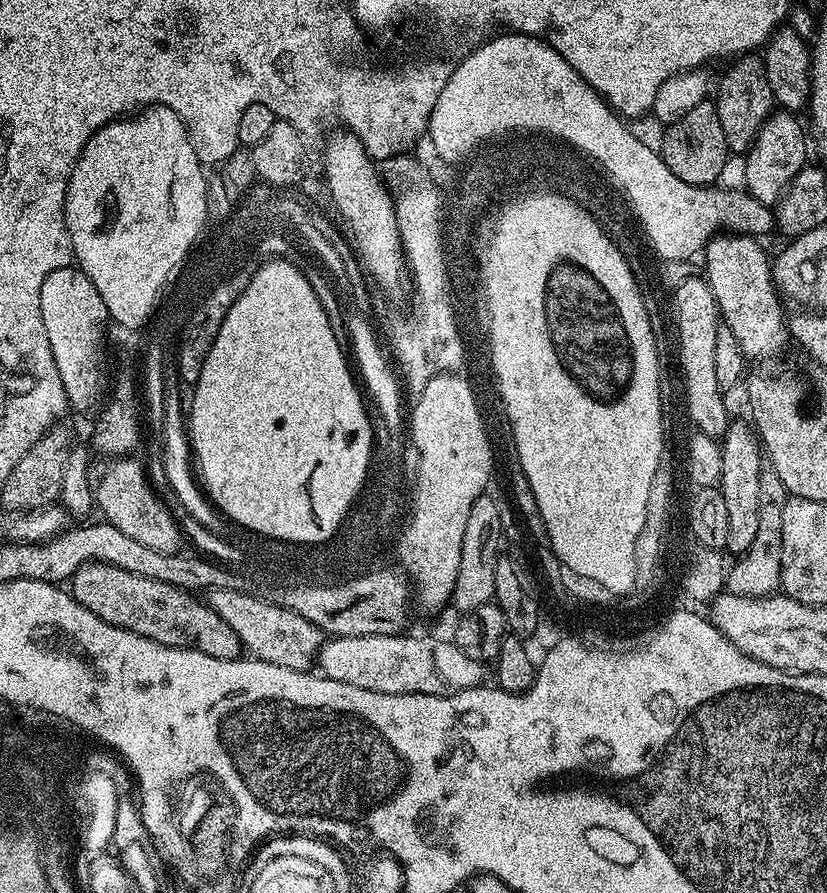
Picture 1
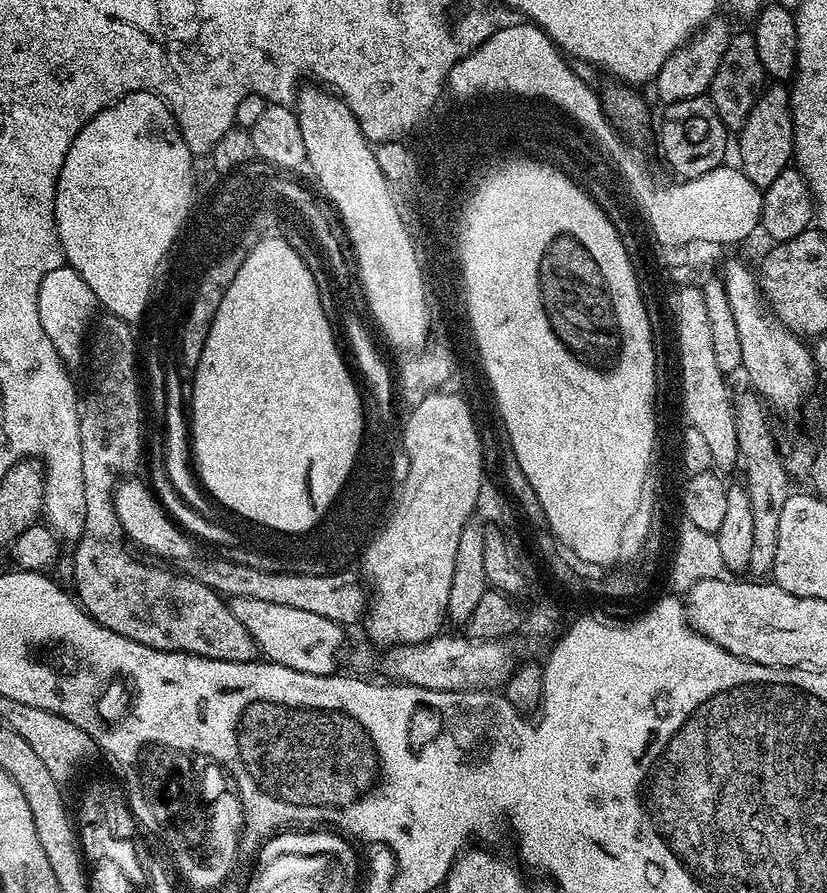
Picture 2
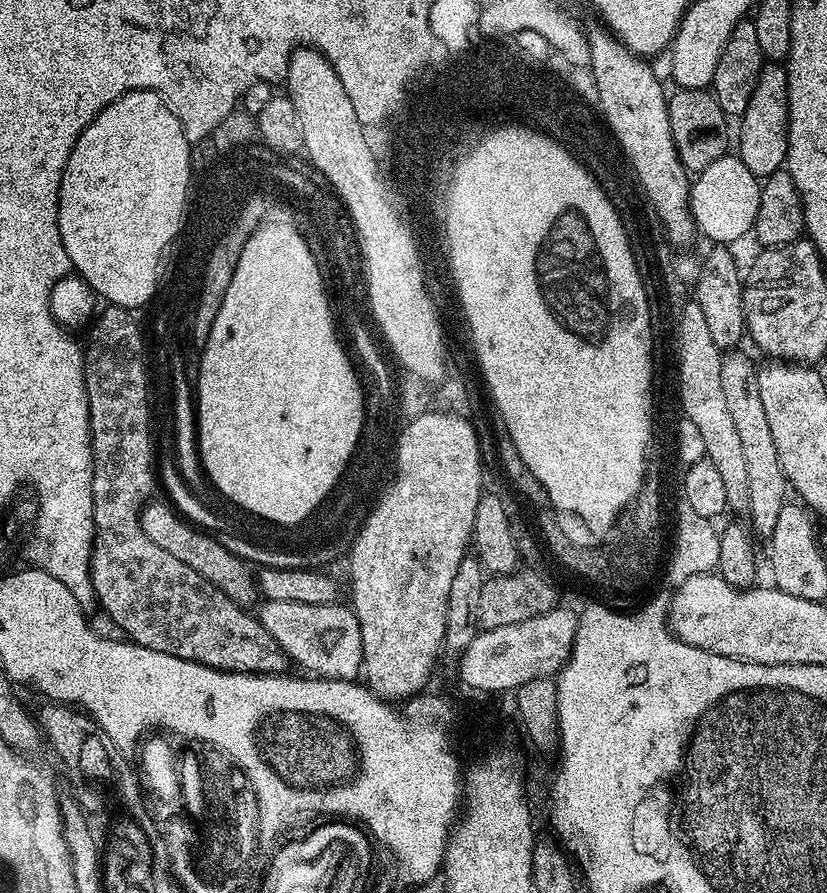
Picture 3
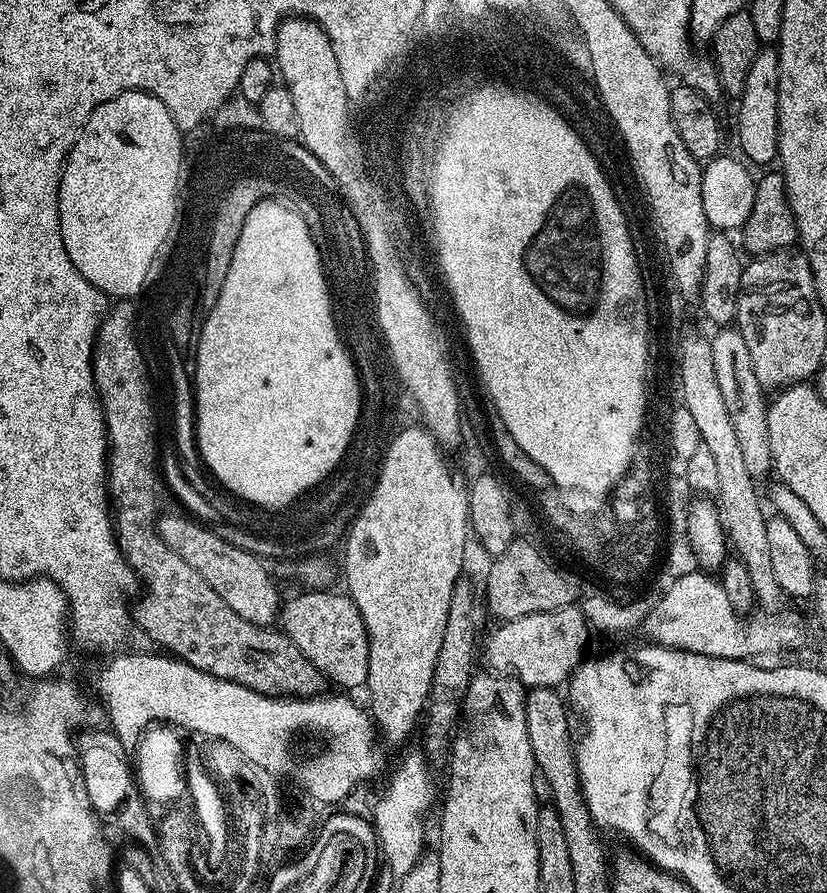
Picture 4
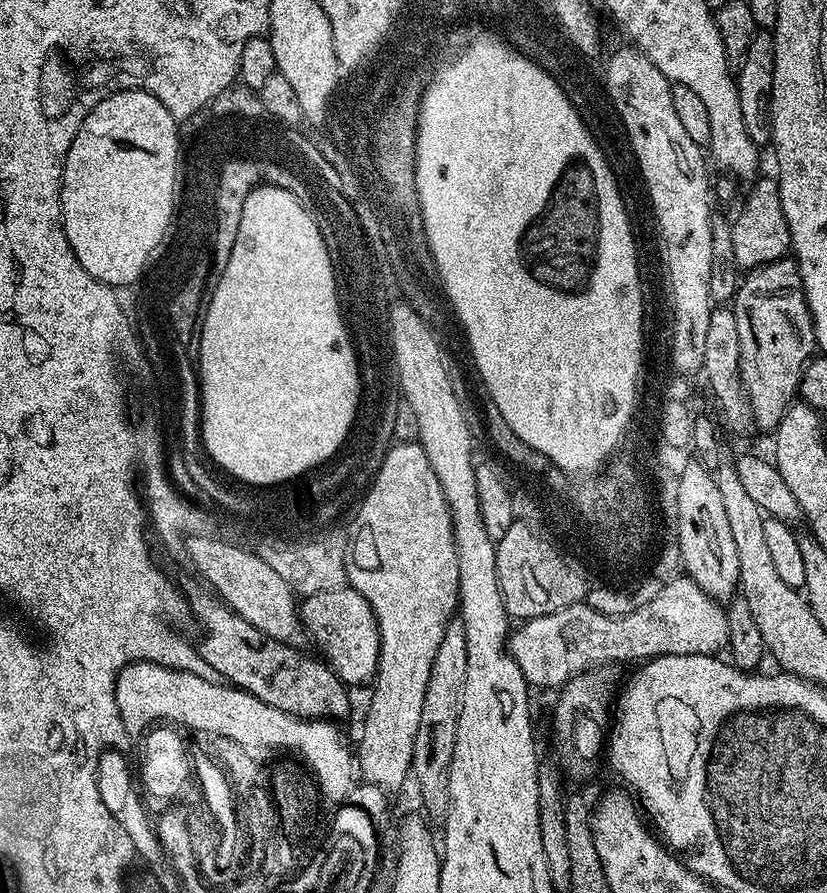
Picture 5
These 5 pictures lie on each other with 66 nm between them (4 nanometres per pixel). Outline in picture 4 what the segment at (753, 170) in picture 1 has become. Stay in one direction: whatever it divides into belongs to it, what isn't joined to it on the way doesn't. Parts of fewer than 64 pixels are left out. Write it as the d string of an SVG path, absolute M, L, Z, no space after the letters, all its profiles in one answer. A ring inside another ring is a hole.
M761 47L754 58L754 66L750 66L750 75L746 78L746 90L738 97L740 109L736 112L736 140L740 143L743 159L749 165L768 164L778 156L778 98L780 97L780 54L775 47Z

